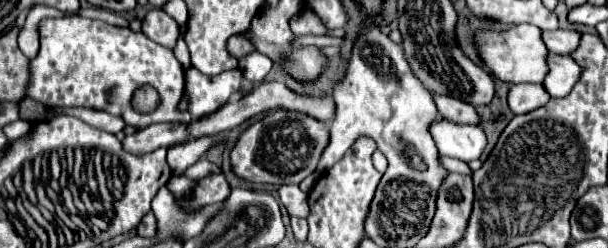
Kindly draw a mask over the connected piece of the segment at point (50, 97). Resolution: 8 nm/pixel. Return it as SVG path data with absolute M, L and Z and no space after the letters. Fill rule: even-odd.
M63 17L63 19L43 19L39 23L39 35L41 35L41 49L39 55L31 61L31 87L29 97L51 105L51 107L87 107L111 113L115 117L121 117L127 125L135 129L145 129L153 123L181 123L189 125L193 119L187 111L179 109L179 101L185 91L185 69L177 61L175 53L169 47L157 45L151 39L147 39L143 33L135 33L129 27L115 27L105 21L85 19L85 17ZM149 83L155 87L161 95L161 105L157 111L149 115L141 115L131 107L131 95L133 91Z

